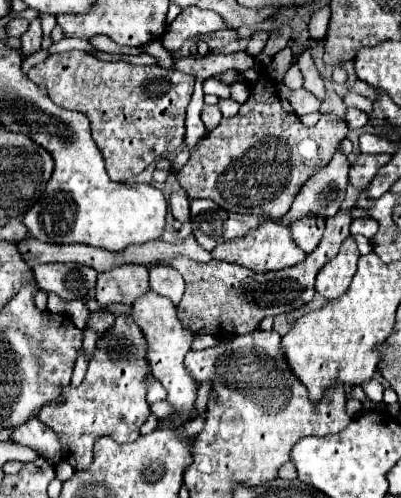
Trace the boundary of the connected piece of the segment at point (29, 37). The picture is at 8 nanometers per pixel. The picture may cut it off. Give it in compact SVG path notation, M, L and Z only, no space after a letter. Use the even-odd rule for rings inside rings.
M35 19L31 21L27 33L21 37L21 53L25 53L25 57L37 53L41 49L41 21Z

